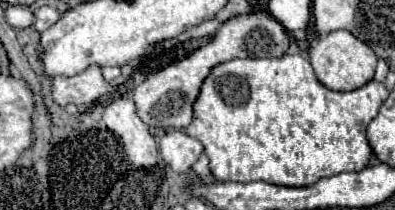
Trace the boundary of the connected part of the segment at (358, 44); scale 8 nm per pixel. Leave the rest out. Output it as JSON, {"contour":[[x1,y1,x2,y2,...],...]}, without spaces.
{"contour":[[331,31,329,35,321,37,309,51,311,65,315,69,317,79,333,91,353,91,363,87,367,81,373,79,375,75,375,65,377,65,377,55,367,47,363,41,355,39,349,31]]}

